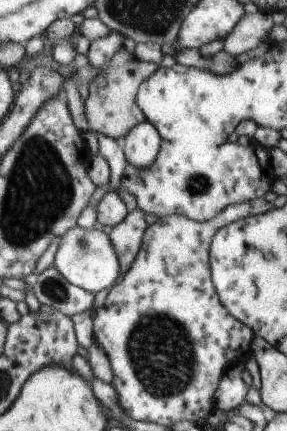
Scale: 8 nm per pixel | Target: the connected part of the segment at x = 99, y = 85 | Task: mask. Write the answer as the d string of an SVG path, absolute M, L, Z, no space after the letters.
M136 59L128 60L123 66L104 67L97 76L89 83L90 96L86 98L86 119L89 130L105 135L113 140L121 140L128 132L147 119L138 108L136 98L141 83L152 77L158 65L150 62L141 62Z

